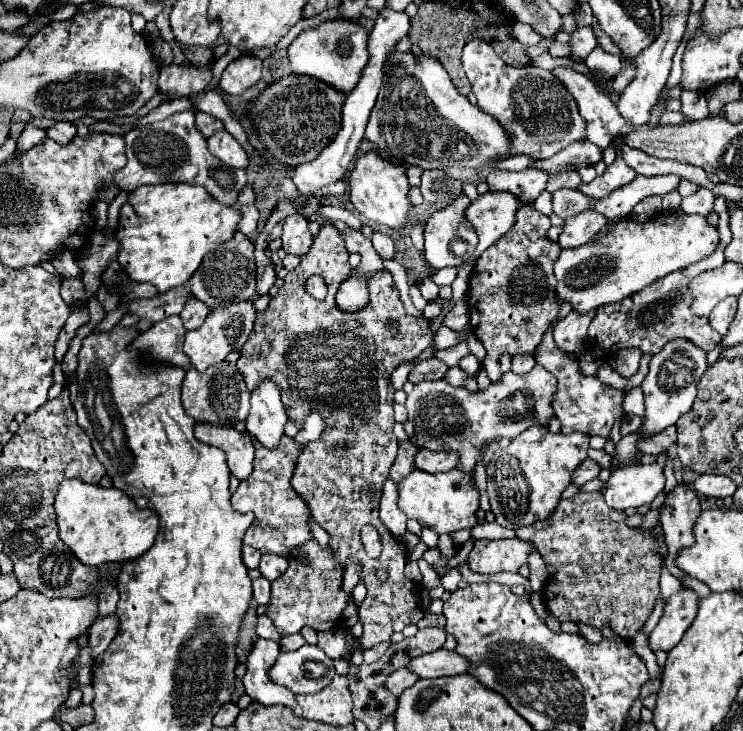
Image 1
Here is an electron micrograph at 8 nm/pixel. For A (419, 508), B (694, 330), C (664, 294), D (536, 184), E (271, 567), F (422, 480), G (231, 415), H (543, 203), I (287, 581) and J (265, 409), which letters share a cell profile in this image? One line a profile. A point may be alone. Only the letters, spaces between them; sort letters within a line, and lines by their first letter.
A F
B C
D
E
G
H
I
J

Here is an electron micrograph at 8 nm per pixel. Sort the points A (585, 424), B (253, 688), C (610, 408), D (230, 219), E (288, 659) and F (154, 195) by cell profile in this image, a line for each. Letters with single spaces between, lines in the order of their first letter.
A C
B
D F
E

